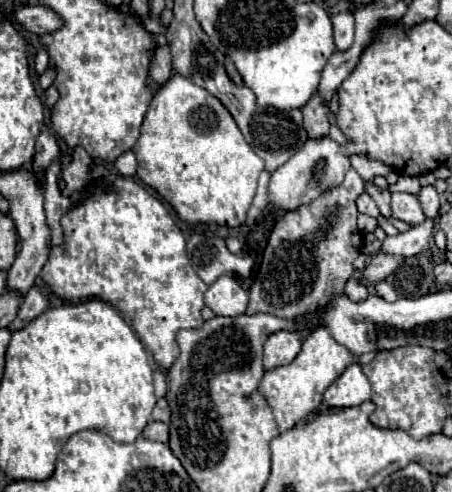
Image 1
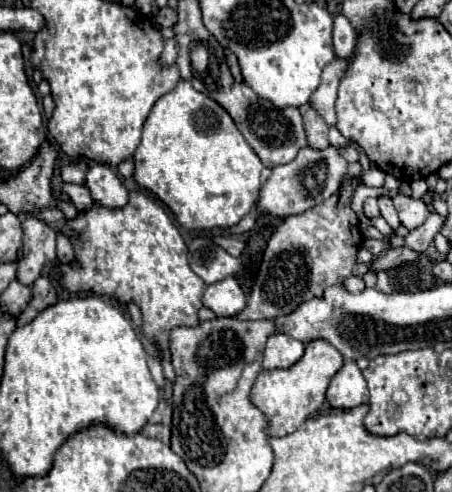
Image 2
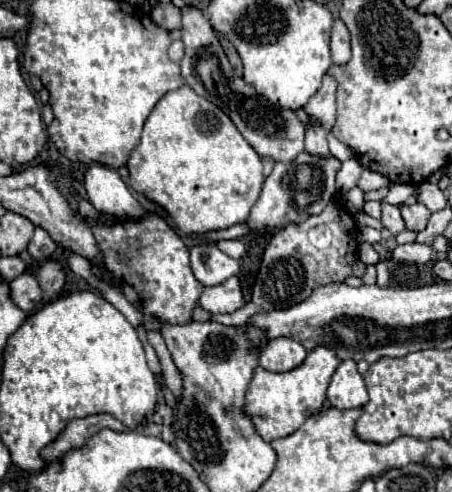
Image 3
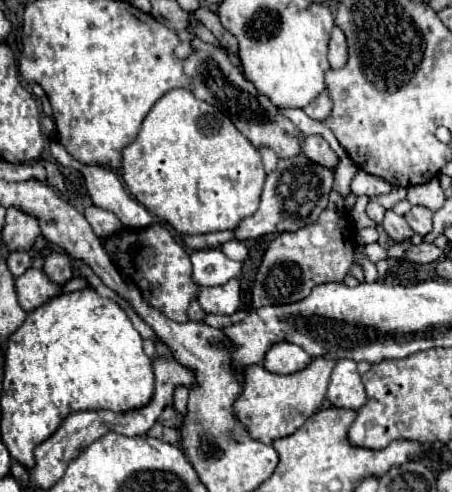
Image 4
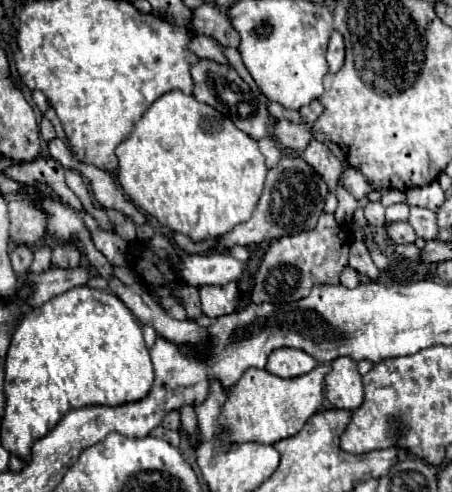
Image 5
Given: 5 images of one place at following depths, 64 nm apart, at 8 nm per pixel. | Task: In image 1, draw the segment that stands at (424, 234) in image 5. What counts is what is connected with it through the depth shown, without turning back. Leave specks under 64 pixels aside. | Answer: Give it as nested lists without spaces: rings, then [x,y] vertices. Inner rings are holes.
[[[406,192],[392,194],[392,214],[394,214],[394,218],[398,218],[410,226],[422,224],[426,220],[426,214],[424,214],[418,198],[414,194],[406,194]]]

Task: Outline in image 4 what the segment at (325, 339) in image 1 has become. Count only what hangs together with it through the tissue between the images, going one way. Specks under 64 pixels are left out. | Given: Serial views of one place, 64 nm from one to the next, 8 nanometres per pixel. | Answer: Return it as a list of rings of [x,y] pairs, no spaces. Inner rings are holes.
[[[314,358],[308,368],[288,376],[276,376],[264,366],[250,366],[244,374],[244,390],[232,404],[232,412],[254,440],[272,444],[278,438],[294,434],[322,406],[332,368],[334,362],[324,358]]]

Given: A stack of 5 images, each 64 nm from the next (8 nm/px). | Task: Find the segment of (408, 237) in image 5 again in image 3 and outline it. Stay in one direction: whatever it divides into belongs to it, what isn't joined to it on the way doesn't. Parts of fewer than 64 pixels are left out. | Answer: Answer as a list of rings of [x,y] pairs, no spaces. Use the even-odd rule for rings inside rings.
[[[382,204],[382,224],[386,230],[390,230],[392,236],[398,236],[402,230],[406,230],[406,224],[400,216],[400,210],[390,204]]]

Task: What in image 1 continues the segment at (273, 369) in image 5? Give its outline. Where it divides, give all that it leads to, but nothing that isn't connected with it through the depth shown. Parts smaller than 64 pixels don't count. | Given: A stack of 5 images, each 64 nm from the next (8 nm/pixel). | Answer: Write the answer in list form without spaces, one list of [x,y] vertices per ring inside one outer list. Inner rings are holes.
[[[274,332],[264,344],[264,368],[272,370],[290,364],[302,348],[302,336],[296,332]]]

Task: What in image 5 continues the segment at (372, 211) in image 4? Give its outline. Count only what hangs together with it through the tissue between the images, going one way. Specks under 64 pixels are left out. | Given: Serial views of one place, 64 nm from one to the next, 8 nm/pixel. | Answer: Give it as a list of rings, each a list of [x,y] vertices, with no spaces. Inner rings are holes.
[[[370,202],[366,208],[364,208],[364,214],[366,214],[366,220],[368,220],[368,226],[374,226],[374,228],[382,228],[384,226],[384,206],[380,202]]]

